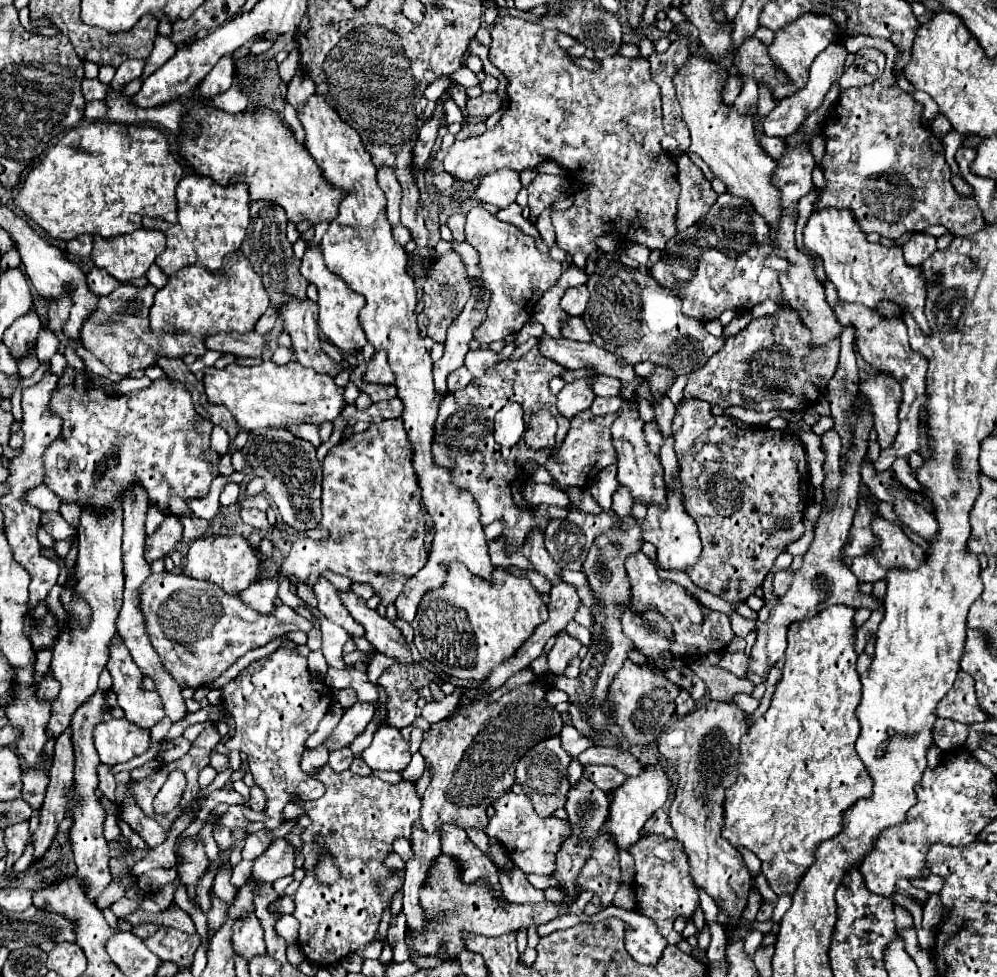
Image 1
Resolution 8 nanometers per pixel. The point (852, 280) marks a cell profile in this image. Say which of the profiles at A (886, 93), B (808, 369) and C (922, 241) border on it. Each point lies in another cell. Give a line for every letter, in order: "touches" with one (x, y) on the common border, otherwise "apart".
A: touches (846, 209)
B: apart
C: touches (905, 260)

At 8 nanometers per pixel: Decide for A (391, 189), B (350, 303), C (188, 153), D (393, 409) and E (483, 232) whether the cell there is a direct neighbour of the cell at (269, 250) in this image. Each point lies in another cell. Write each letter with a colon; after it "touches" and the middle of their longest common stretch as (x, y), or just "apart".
A: apart
B: touches (303, 274)
C: touches (275, 205)
D: apart
E: apart

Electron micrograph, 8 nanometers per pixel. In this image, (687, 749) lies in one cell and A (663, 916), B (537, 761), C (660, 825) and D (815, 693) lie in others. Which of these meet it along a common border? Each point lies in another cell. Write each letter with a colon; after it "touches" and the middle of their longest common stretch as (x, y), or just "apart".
A: touches (688, 861)
B: apart
C: touches (670, 824)
D: touches (728, 789)

